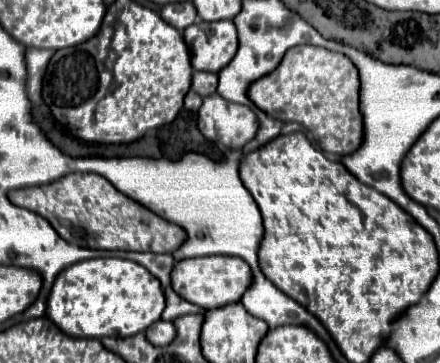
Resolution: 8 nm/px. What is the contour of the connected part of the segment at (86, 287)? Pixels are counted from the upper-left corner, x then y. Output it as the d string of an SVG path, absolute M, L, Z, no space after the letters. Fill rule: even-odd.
M90 258L62 270L46 302L46 318L74 338L134 336L160 320L166 306L158 280L146 268L122 258Z

